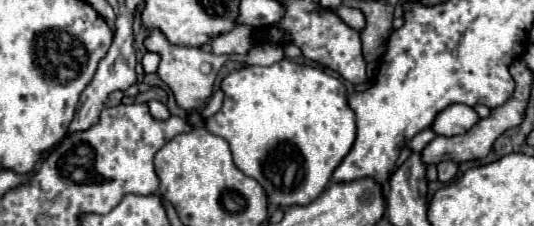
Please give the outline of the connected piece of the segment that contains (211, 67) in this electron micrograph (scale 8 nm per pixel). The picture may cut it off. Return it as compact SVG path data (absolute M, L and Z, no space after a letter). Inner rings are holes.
M153 30L149 34L149 38L145 40L147 50L153 50L157 54L161 54L161 62L157 68L159 78L171 88L175 102L179 108L183 108L187 114L199 110L213 94L213 84L217 78L219 68L227 62L227 56L215 56L207 50L201 48L185 48L185 46L173 46L165 40L165 36L159 30Z

